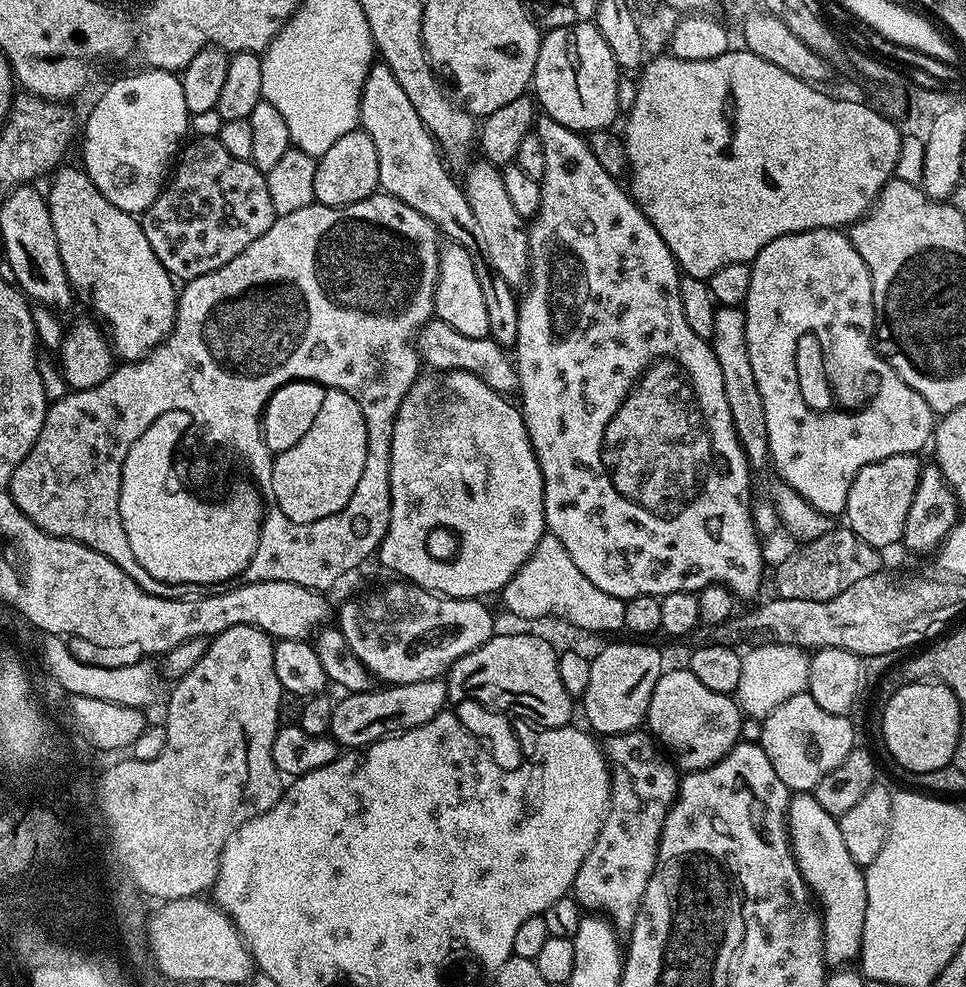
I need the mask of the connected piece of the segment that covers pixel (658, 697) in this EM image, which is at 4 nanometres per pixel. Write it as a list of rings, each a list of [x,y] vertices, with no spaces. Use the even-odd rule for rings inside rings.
[[[670,668],[661,673],[651,695],[646,726],[651,735],[667,749],[676,766],[681,771],[689,773],[709,768],[714,762],[720,761],[736,743],[739,743],[742,722],[744,716],[739,703],[731,695],[707,689],[687,668],[681,670]]]

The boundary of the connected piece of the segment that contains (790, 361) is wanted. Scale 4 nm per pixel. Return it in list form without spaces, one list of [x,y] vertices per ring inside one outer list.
[[[815,228],[805,232],[786,234],[782,238],[774,238],[770,246],[762,246],[762,250],[751,261],[750,294],[746,294],[742,305],[746,320],[746,345],[750,354],[751,369],[758,391],[762,396],[763,409],[766,412],[766,434],[769,436],[769,454],[771,463],[776,463],[779,479],[788,484],[814,510],[829,518],[838,517],[846,506],[846,498],[858,470],[862,466],[870,466],[870,462],[878,462],[882,458],[890,458],[894,454],[916,454],[924,443],[934,436],[934,413],[932,407],[889,366],[887,360],[880,355],[877,345],[872,345],[874,329],[877,327],[874,310],[874,294],[870,286],[870,270],[866,270],[866,262],[862,262],[862,254],[854,250],[851,239],[843,231],[835,228]]]

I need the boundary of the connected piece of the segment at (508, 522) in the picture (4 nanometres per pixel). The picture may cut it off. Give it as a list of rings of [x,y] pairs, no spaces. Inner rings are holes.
[[[445,372],[443,374],[428,374],[432,376],[421,375],[417,379],[416,383],[408,389],[400,404],[396,408],[396,417],[394,418],[393,434],[390,438],[390,452],[389,452],[389,494],[390,502],[390,514],[387,519],[388,533],[384,535],[384,539],[380,541],[378,549],[378,557],[392,572],[397,572],[401,581],[416,584],[420,588],[424,588],[428,592],[437,592],[440,596],[453,596],[454,598],[466,598],[467,600],[475,600],[477,598],[488,598],[488,595],[498,594],[506,586],[506,582],[510,582],[510,578],[514,578],[514,574],[517,570],[525,564],[525,562],[531,558],[534,546],[542,537],[546,534],[544,527],[544,479],[542,478],[542,470],[538,466],[538,458],[534,454],[532,449],[532,443],[530,442],[530,434],[526,430],[524,425],[524,415],[520,412],[519,407],[515,403],[508,404],[509,397],[507,395],[495,392],[490,386],[486,386],[486,382],[482,382],[482,378],[478,378],[474,374],[469,372]]]

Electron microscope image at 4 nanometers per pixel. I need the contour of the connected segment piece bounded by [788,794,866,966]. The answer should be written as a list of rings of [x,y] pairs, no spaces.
[[[796,794],[788,802],[788,839],[792,842],[792,853],[796,859],[802,878],[814,893],[824,917],[824,959],[832,966],[848,966],[859,957],[862,946],[862,926],[866,926],[866,882],[865,869],[846,850],[846,841],[842,838],[840,821],[826,814],[818,806],[815,795]]]

